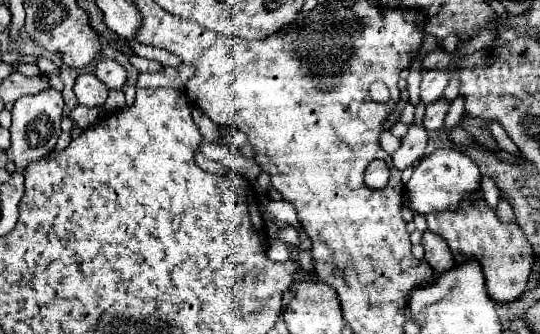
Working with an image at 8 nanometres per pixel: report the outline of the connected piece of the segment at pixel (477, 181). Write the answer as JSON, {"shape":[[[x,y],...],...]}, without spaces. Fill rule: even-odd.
{"shape":[[[437,148],[431,156],[425,156],[421,164],[413,170],[411,180],[405,186],[409,208],[419,214],[457,208],[461,196],[473,194],[479,188],[481,188],[481,172],[477,164],[457,148]]]}

